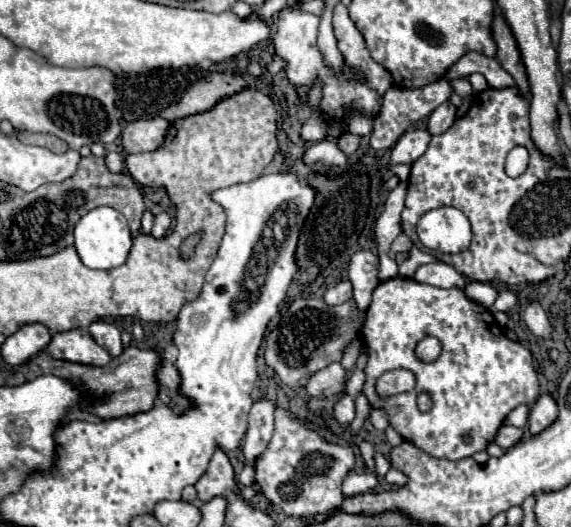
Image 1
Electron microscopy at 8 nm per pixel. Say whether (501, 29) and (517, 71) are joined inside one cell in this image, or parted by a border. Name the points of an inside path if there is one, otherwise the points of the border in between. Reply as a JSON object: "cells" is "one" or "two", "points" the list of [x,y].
{"cells":"one","points":[[514,69]]}

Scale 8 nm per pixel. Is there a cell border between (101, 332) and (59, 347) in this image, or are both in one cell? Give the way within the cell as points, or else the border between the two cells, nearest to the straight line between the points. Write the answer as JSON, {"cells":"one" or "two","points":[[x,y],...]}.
{"cells":"two","points":[[88,330],[89,335],[91,335],[91,337],[93,337],[93,339],[101,347],[104,347],[109,352],[109,355],[111,355],[112,358]]}

